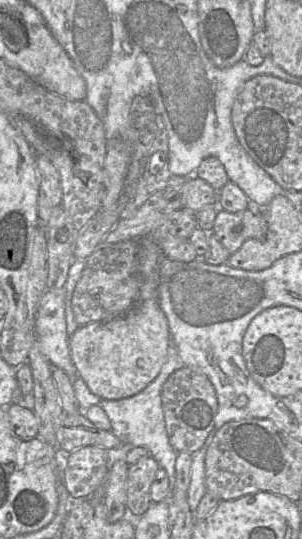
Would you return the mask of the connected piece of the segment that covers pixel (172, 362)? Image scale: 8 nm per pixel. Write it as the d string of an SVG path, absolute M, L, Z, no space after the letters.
M171 342L160 373L145 389L128 398L119 400L102 399L99 403L110 420L112 432L121 440L123 445L146 448L159 466L166 471L170 484L170 495L175 488L175 464L178 452L172 447L166 431L161 392L168 377L184 366L177 347Z

